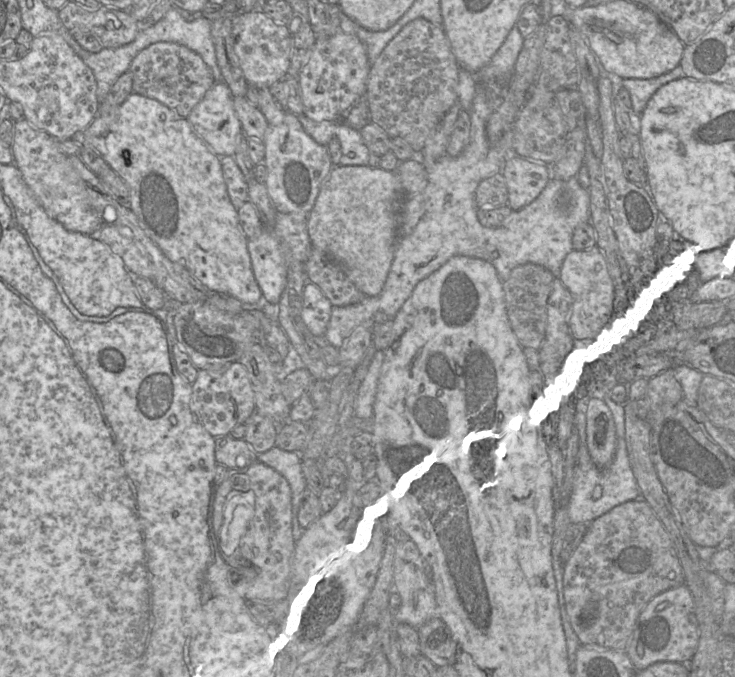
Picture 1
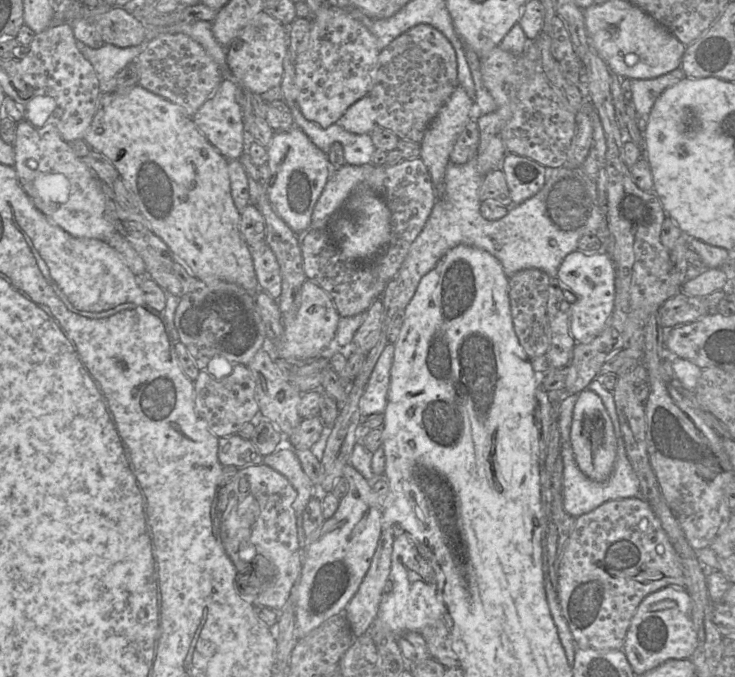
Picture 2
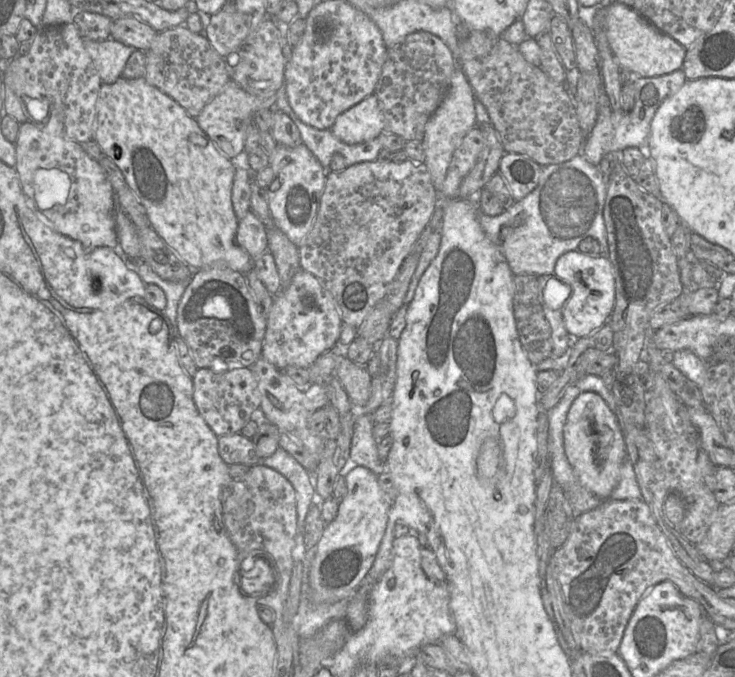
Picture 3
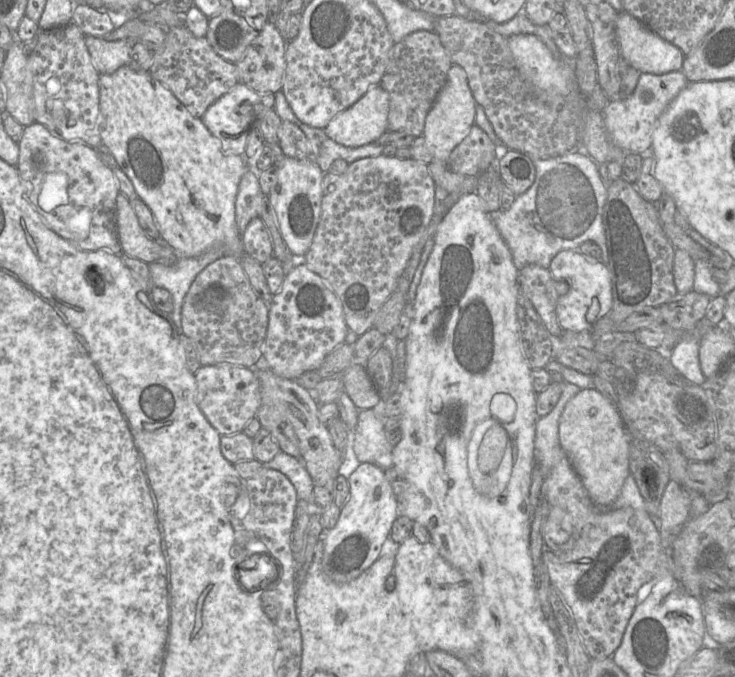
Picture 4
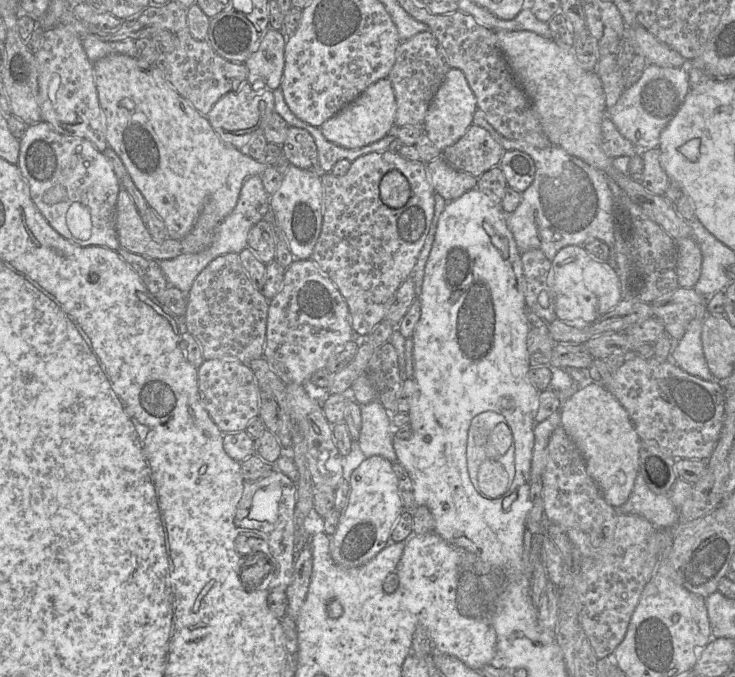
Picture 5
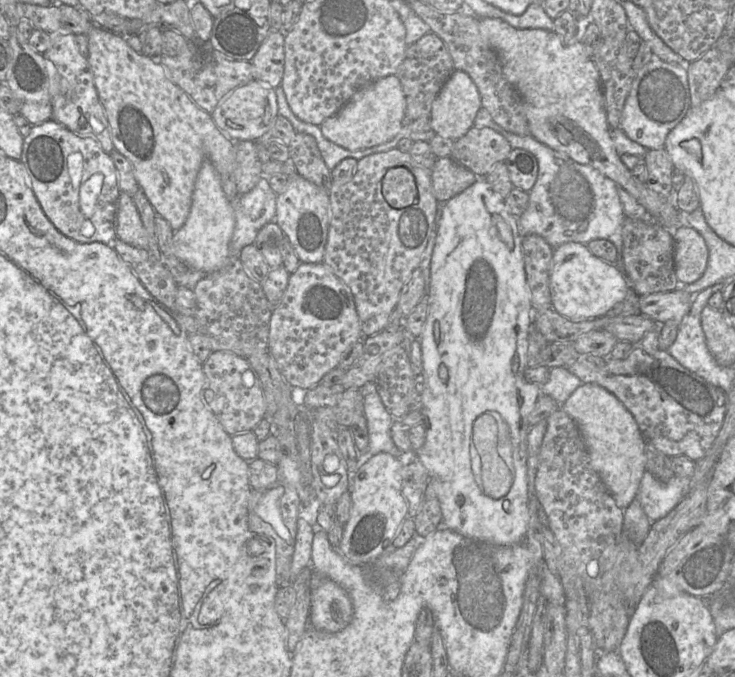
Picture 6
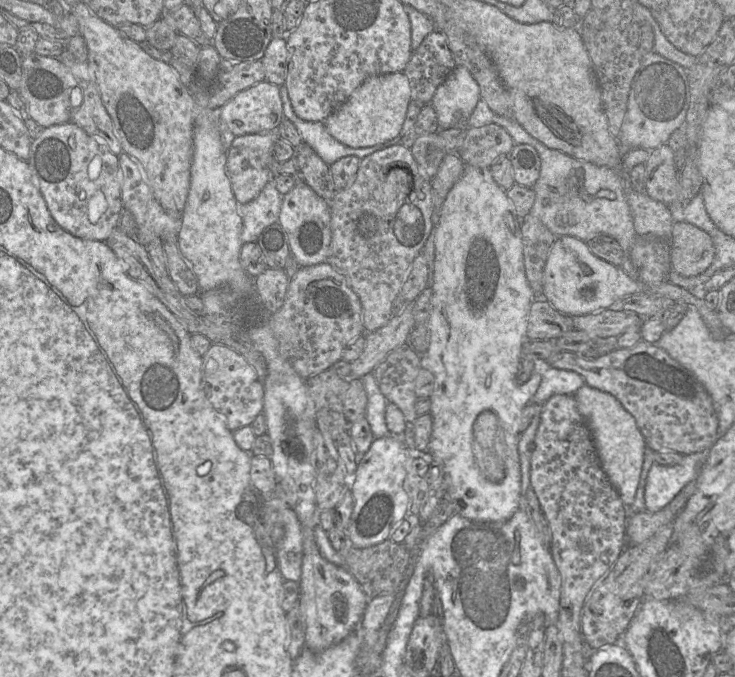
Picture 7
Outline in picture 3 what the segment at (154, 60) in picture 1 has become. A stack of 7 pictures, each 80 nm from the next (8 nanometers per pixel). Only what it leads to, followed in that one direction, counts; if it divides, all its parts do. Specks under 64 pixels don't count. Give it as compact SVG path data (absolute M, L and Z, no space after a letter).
M185 25L158 32L146 54L145 80L178 102L196 118L231 79L225 59L207 37L196 34Z

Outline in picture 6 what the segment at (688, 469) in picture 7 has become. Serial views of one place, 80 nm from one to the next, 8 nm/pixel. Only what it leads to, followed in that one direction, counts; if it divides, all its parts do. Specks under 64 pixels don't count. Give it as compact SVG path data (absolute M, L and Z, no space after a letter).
M645 471L635 498L650 521L655 522L665 517L687 495L689 482L689 477L677 475L667 482L660 482Z

